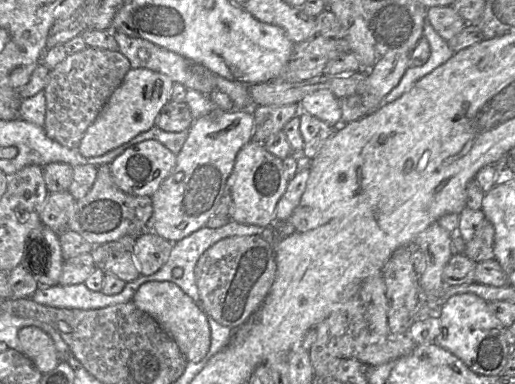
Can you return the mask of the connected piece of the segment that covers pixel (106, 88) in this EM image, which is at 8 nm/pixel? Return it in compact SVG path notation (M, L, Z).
M87 46L82 51L68 54L50 70L49 81L44 89L46 118L43 127L47 136L65 147L78 148L86 130L130 69L130 61L119 50Z

